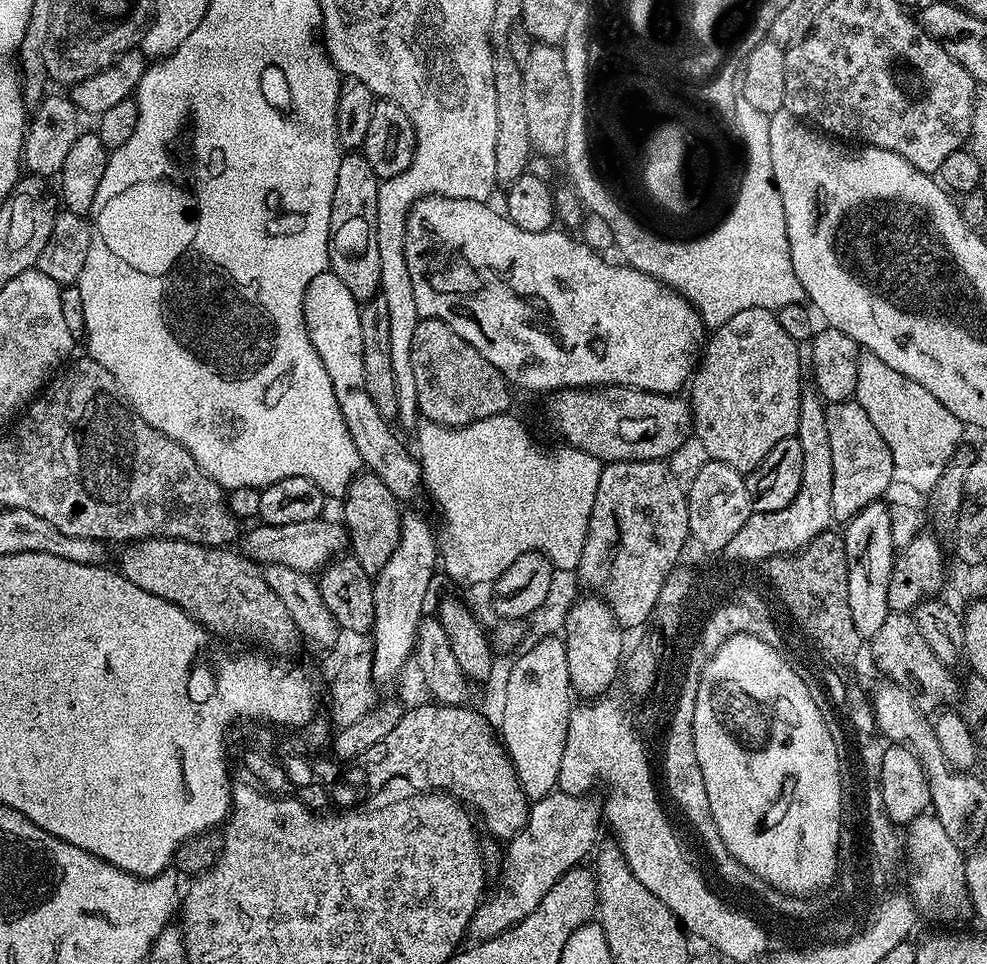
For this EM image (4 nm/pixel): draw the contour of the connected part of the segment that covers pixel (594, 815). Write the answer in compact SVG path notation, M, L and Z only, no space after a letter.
M555 790L529 807L526 826L518 835L507 841L508 872L500 876L500 889L497 890L496 896L488 894L481 899L480 904L476 907L476 913L472 915L472 920L468 924L467 935L473 936L471 938L473 941L479 942L501 936L507 928L512 928L518 922L525 920L536 909L538 902L546 898L550 886L557 884L568 871L583 861L580 859L588 851L591 853L597 847L596 835L600 832L600 808L594 801L588 799L592 798L587 795L575 796Z

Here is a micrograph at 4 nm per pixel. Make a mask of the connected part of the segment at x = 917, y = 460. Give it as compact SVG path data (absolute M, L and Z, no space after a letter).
M871 354L861 355L858 362L858 386L854 399L866 414L870 414L870 422L878 426L878 434L882 434L886 446L890 446L894 462L893 481L916 492L931 493L942 470L961 447L960 420L954 418L954 414L950 414L950 410L946 410L926 386L918 386L918 382L898 374L898 370L890 370L882 358Z

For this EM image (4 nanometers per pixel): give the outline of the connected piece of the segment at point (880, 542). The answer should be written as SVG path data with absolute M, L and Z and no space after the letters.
M877 502L866 506L854 517L847 521L842 535L846 546L846 562L848 563L848 585L850 586L850 614L854 617L854 626L858 630L861 641L870 642L882 630L882 622L886 622L889 614L887 606L887 587L890 586L894 549L891 542L890 530L891 510L887 503Z

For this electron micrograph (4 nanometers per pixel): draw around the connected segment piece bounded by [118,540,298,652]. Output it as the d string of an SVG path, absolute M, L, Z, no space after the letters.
M133 540L125 543L120 552L119 571L134 586L142 586L150 594L178 606L191 620L197 620L208 629L213 637L240 636L249 632L256 640L269 644L276 652L284 652L292 648L298 641L298 633L294 618L290 618L290 610L282 606L282 600L266 586L264 571L255 560L249 560L239 551L228 552L227 547L208 548L204 544L195 544L185 540Z

